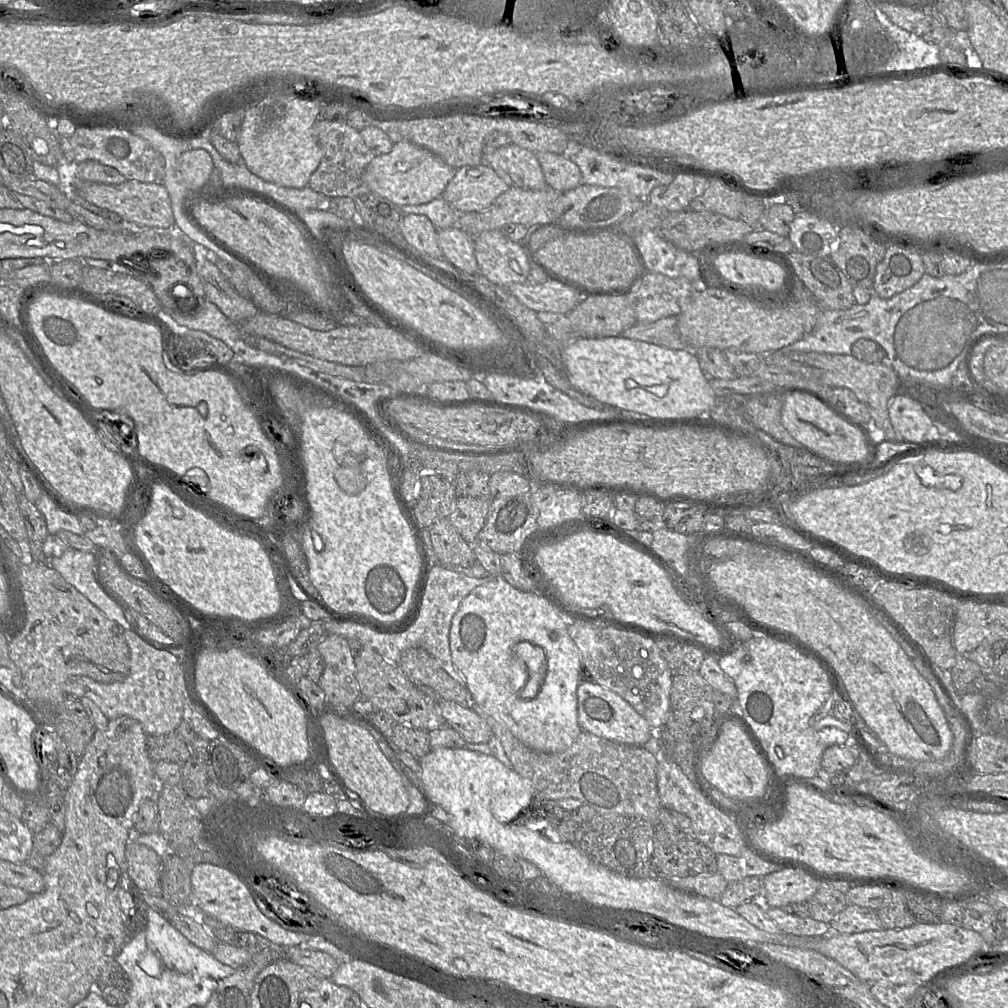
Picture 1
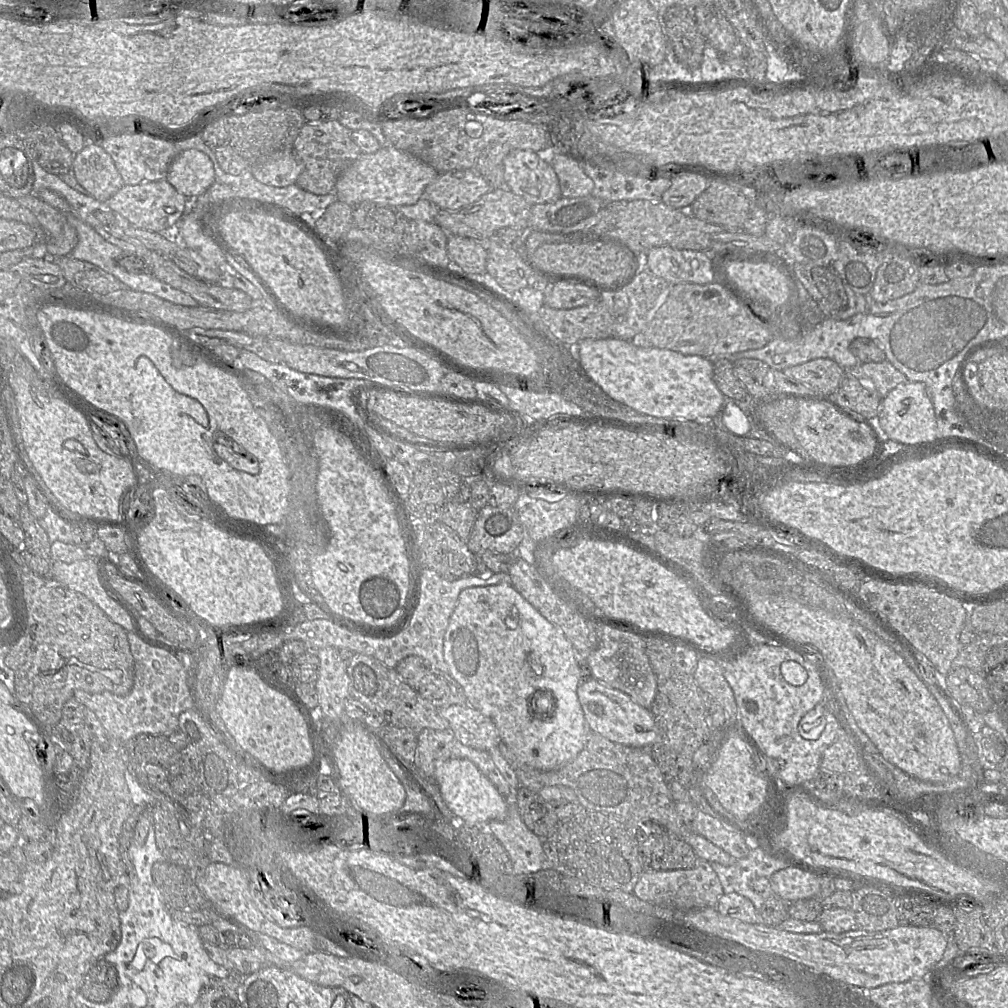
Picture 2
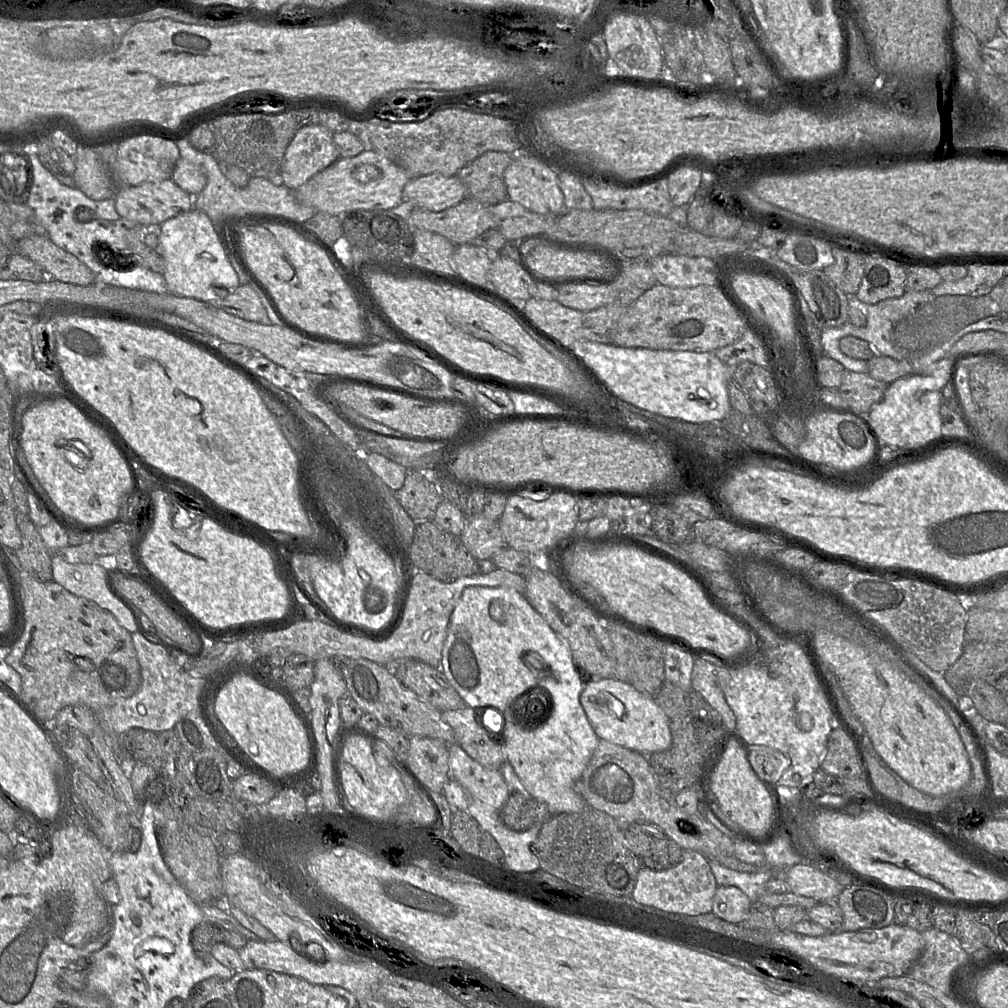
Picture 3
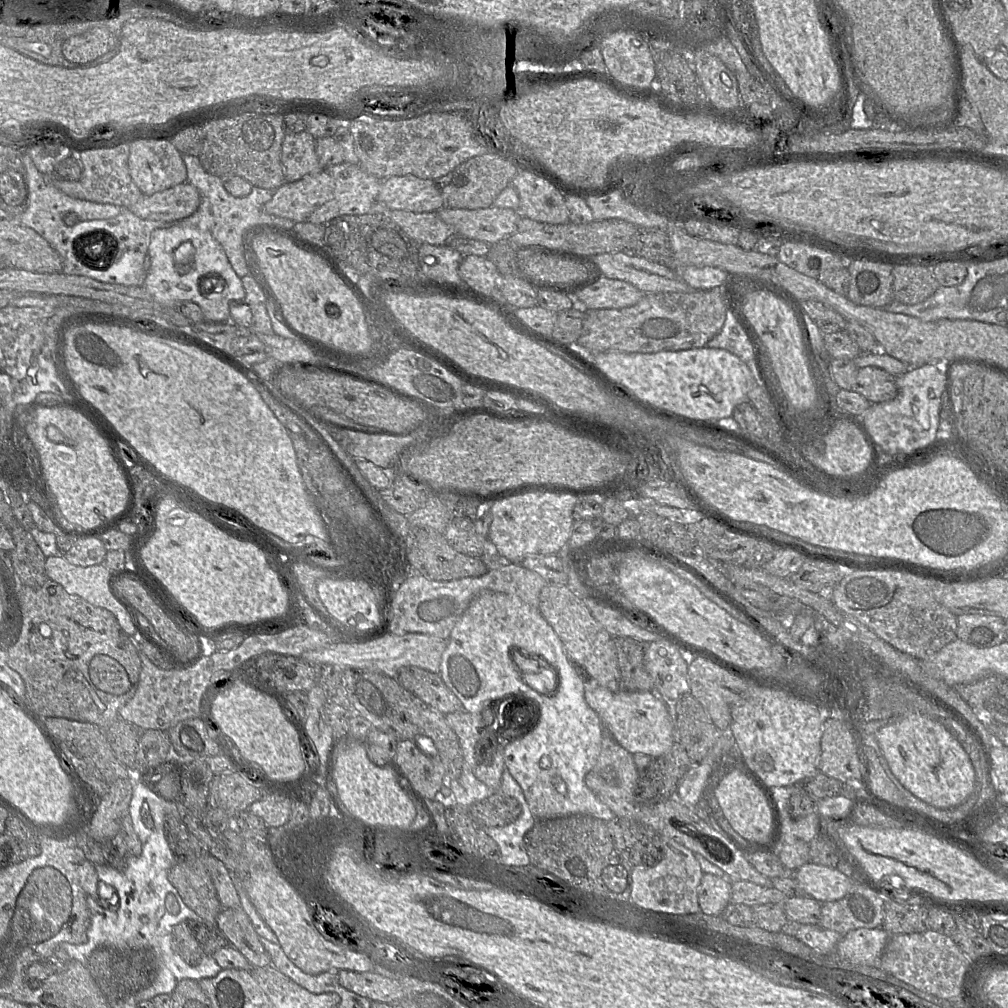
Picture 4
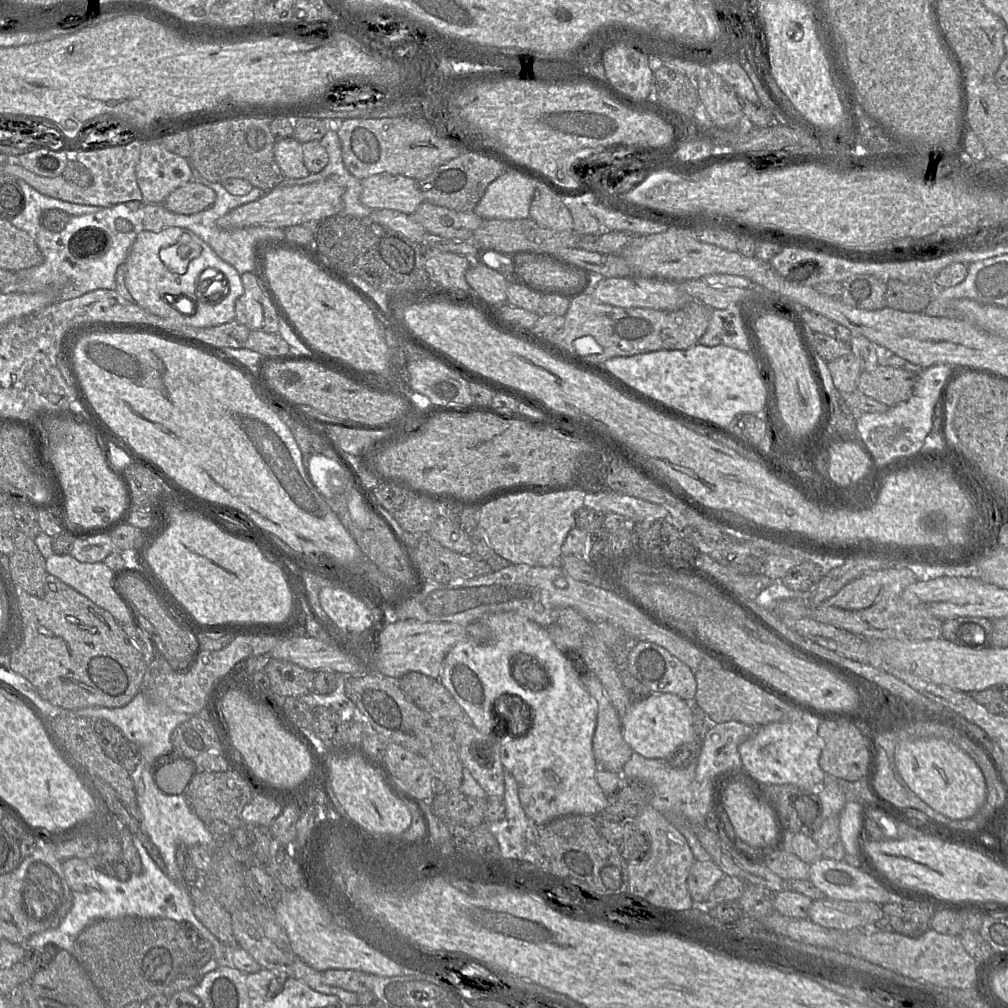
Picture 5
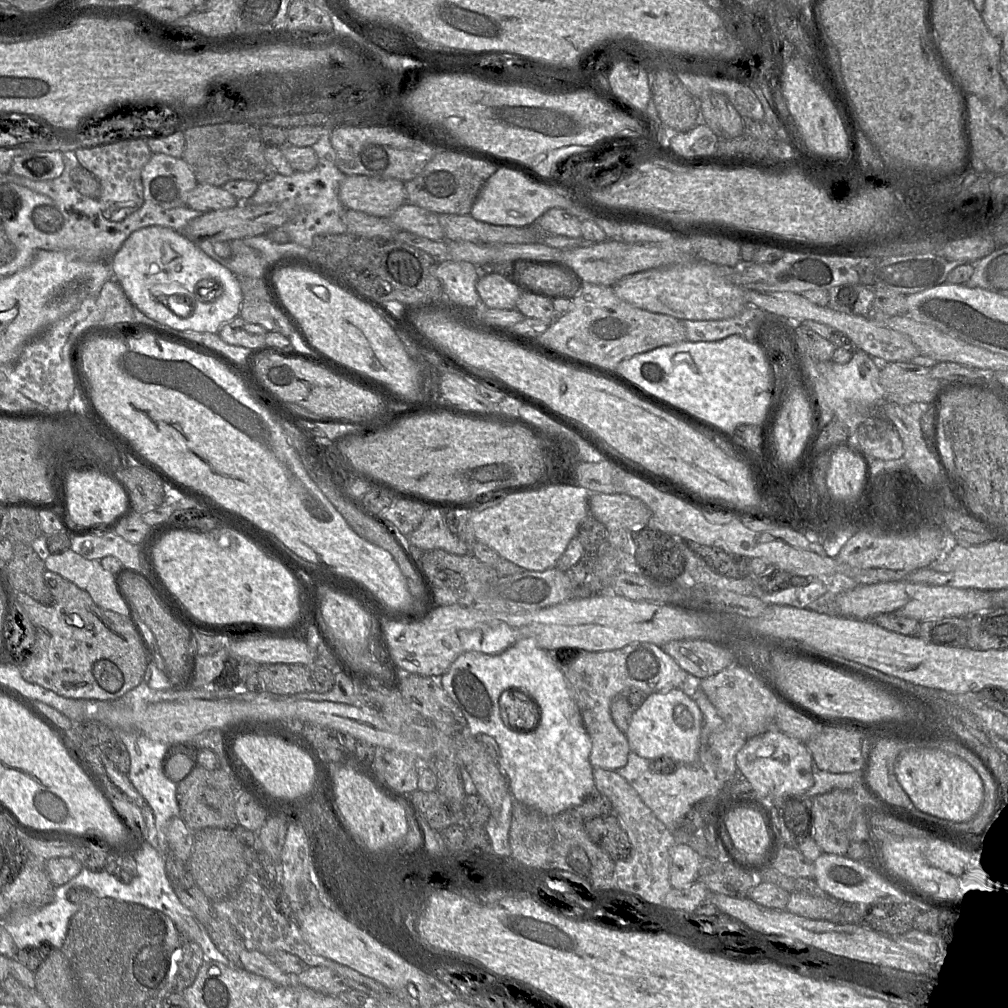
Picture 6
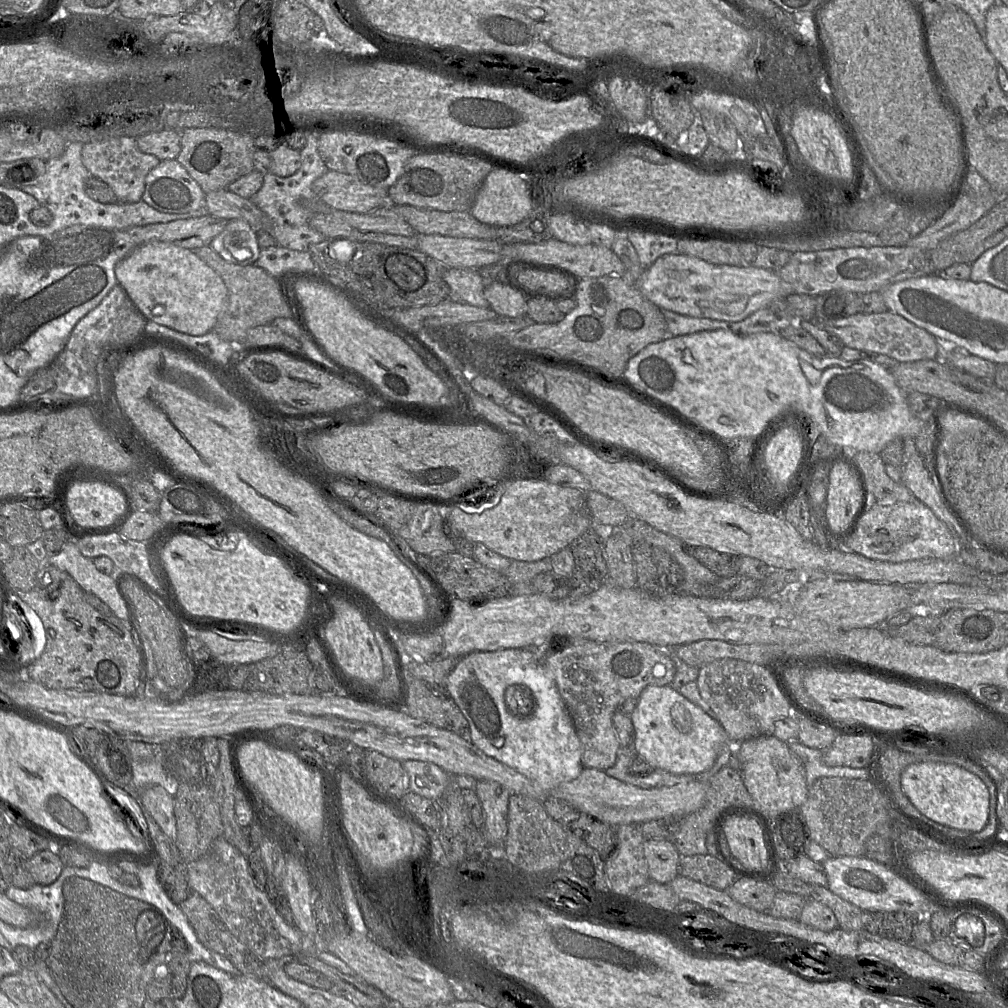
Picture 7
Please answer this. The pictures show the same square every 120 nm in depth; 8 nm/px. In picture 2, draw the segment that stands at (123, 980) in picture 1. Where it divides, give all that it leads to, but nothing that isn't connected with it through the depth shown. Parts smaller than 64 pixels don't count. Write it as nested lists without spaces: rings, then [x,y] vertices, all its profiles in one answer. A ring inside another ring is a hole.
[[[100,958],[88,970],[78,992],[86,999],[107,1002],[117,991],[118,975],[113,964]]]

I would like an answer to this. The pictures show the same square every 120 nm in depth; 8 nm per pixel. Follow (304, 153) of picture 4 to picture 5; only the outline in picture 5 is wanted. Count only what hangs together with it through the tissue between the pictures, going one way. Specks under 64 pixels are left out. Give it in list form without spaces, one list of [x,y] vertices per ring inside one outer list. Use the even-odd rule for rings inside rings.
[[[294,137],[278,140],[274,157],[286,178],[305,178],[310,174],[303,161],[302,143]]]

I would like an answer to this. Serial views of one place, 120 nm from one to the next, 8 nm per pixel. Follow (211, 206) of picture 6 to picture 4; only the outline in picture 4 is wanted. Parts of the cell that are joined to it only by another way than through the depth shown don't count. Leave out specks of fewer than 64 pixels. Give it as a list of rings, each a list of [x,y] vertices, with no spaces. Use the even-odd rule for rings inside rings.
[[[184,182],[150,196],[142,195],[128,209],[141,219],[171,222],[192,215],[200,203],[199,191]]]

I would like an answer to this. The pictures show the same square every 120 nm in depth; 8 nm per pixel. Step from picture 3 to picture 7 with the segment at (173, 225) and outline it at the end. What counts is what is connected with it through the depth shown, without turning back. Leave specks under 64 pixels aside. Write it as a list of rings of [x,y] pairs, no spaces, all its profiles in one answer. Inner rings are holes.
[[[151,241],[119,261],[114,271],[118,284],[147,320],[181,333],[208,333],[225,307],[227,287],[222,278],[188,248]]]

